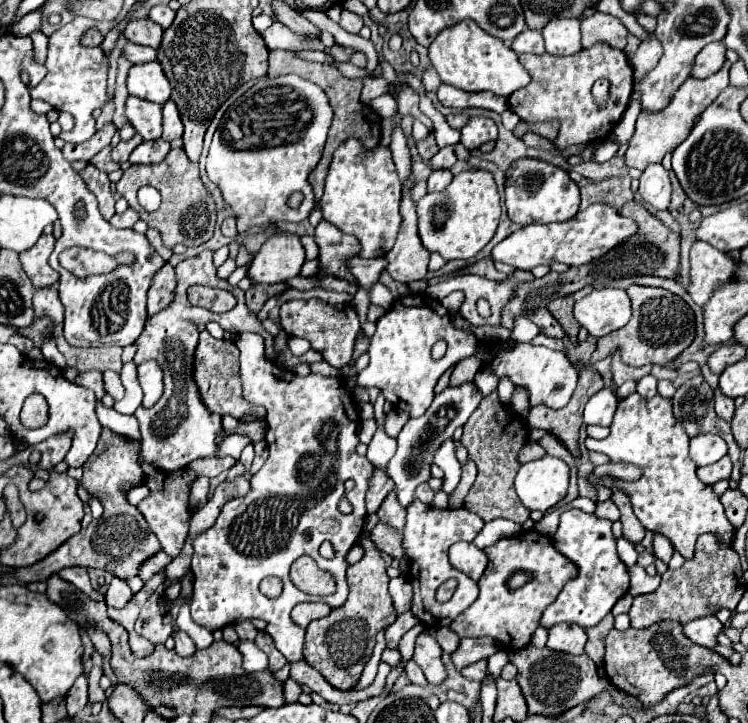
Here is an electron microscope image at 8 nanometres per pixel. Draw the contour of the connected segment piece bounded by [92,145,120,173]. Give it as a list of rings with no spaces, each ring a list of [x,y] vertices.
[[[108,145],[108,147],[104,147],[104,149],[102,149],[98,155],[94,155],[92,165],[96,165],[96,167],[98,167],[100,171],[104,171],[104,173],[112,173],[112,171],[116,171],[120,165],[112,161],[110,151],[112,151],[112,147],[110,147],[110,145]]]

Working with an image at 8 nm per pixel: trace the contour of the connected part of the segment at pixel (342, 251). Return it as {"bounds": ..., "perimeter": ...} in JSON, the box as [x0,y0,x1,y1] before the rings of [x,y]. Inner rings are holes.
{"bounds":[314,219,360,289],"perimeter":[[[324,219],[320,221],[320,225],[316,227],[314,239],[318,243],[320,255],[318,255],[318,273],[316,277],[336,277],[336,279],[346,279],[348,283],[356,285],[360,289],[358,279],[354,279],[354,275],[348,271],[346,267],[346,259],[356,257],[360,251],[360,243],[354,237],[344,237],[344,233],[328,223],[324,223]]]}

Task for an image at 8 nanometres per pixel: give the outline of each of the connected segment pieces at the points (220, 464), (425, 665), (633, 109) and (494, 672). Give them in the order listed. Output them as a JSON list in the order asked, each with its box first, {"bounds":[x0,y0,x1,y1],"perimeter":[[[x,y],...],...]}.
[{"bounds":[188,457,236,477],"perimeter":[[[204,457],[204,459],[196,459],[192,461],[188,467],[192,467],[192,471],[196,471],[196,475],[206,475],[206,477],[216,477],[220,475],[224,469],[230,469],[236,461],[232,457]]]},{"bounds":[414,633,446,685],"perimeter":[[[421,633],[416,639],[414,661],[422,667],[430,685],[440,685],[446,679],[446,667],[442,663],[442,649],[434,637]]]},{"bounds":[614,97,640,147],"perimeter":[[[632,97],[630,105],[628,105],[628,111],[624,113],[624,119],[620,119],[620,123],[616,125],[616,131],[614,131],[614,141],[622,147],[624,143],[628,143],[628,139],[632,137],[632,131],[634,131],[634,123],[636,123],[636,117],[640,113],[640,105],[638,101]]]},{"bounds":[488,651,508,681],"perimeter":[[[498,651],[496,655],[492,655],[490,659],[488,659],[488,675],[492,677],[492,681],[498,681],[498,677],[500,677],[500,671],[504,669],[504,665],[508,663],[508,655],[504,653],[504,651]]]}]

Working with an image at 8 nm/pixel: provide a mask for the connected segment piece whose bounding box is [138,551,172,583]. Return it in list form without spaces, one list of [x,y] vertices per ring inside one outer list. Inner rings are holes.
[[[160,551],[158,555],[154,555],[154,559],[148,559],[148,563],[144,563],[144,567],[140,567],[140,575],[138,577],[146,583],[146,581],[152,579],[152,575],[162,573],[170,561],[172,559],[164,551]]]

